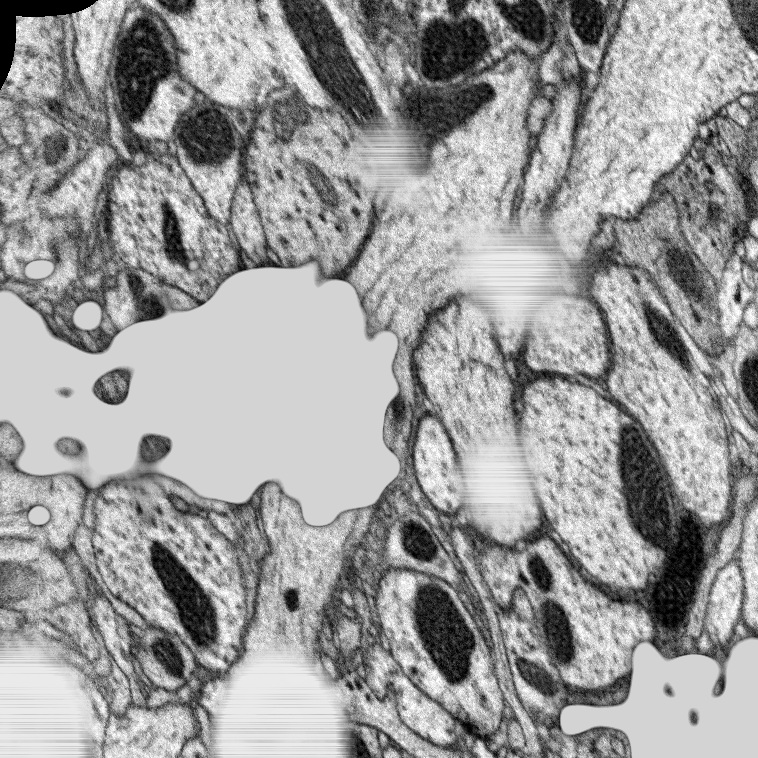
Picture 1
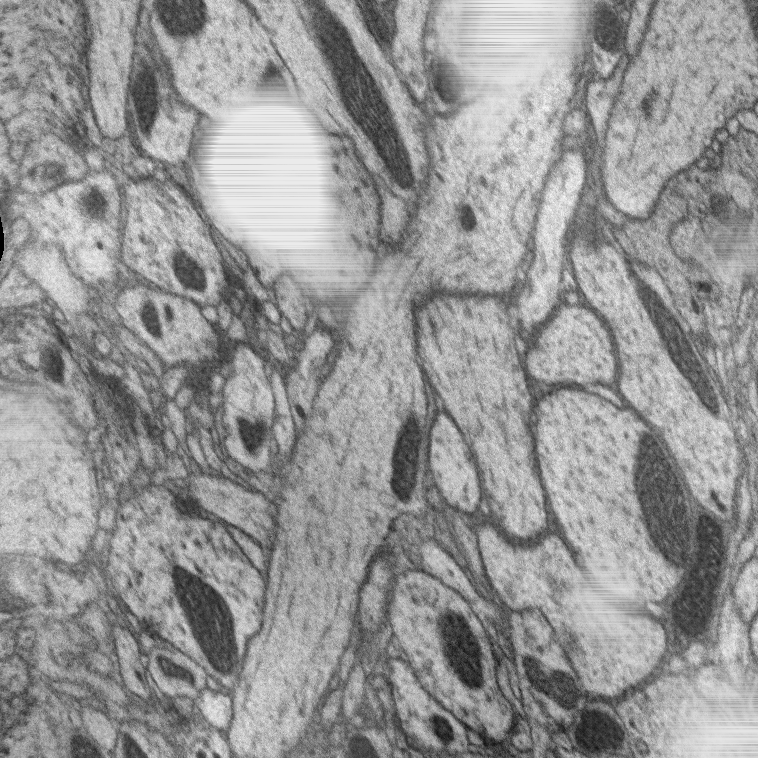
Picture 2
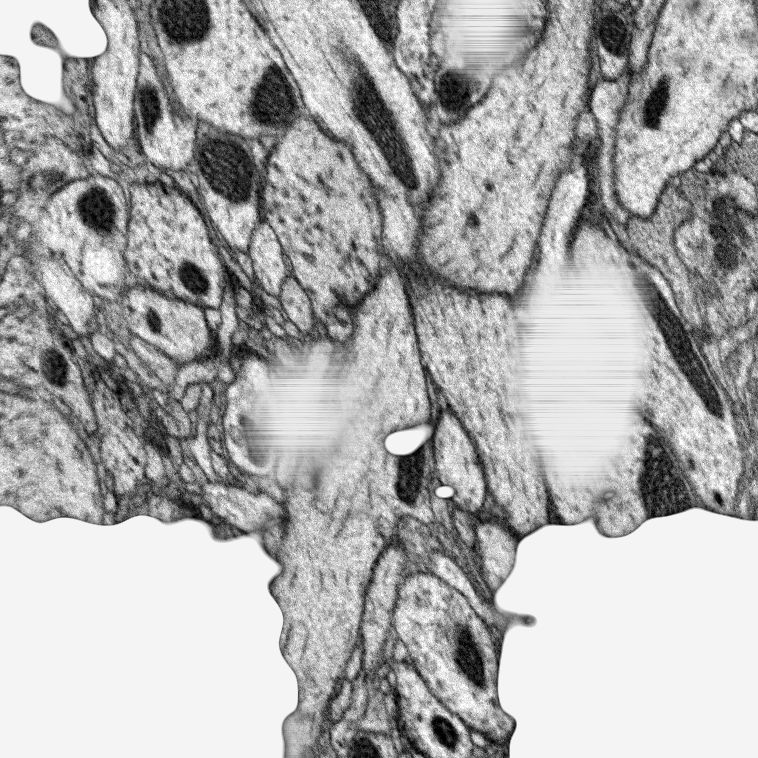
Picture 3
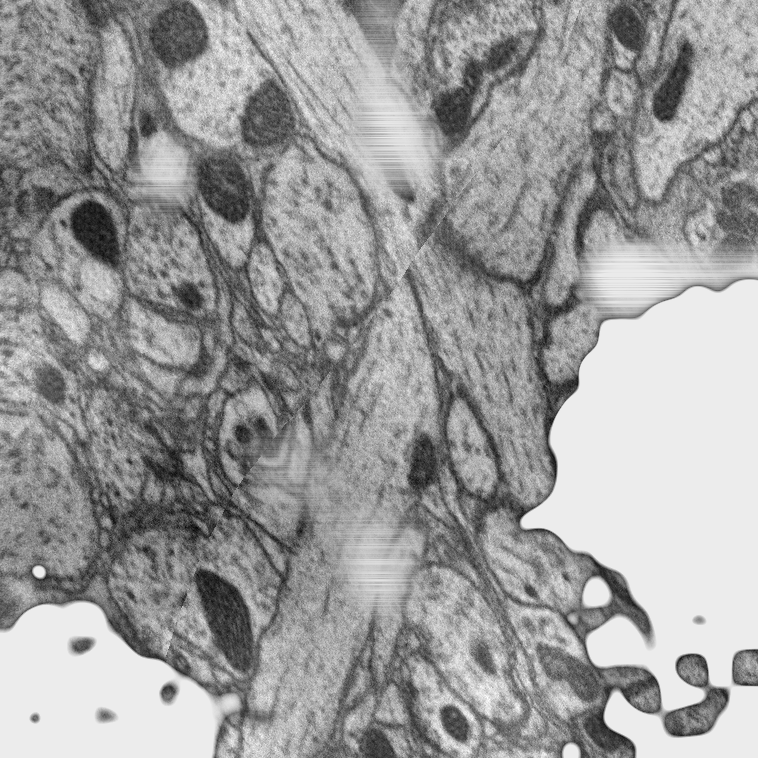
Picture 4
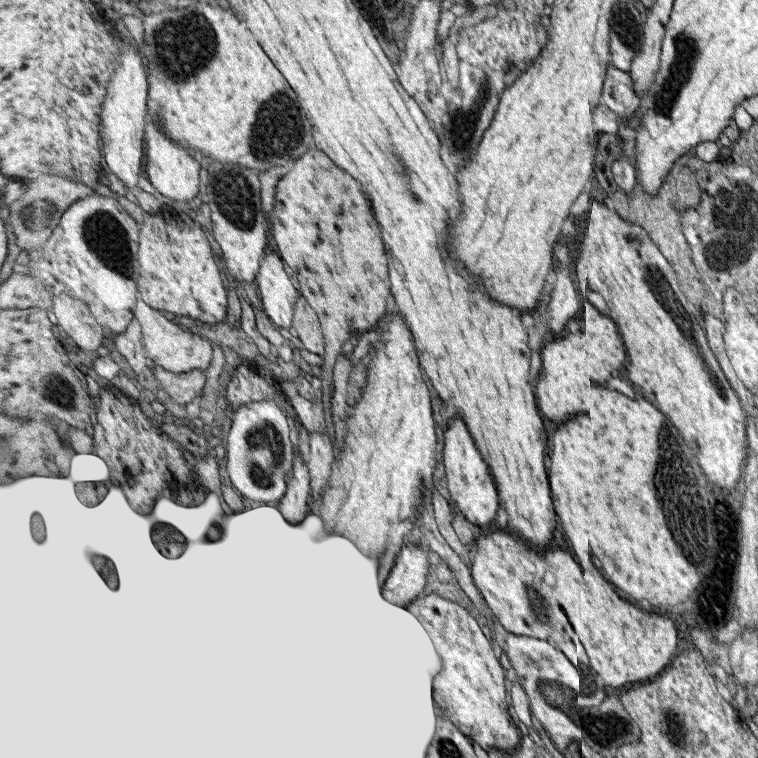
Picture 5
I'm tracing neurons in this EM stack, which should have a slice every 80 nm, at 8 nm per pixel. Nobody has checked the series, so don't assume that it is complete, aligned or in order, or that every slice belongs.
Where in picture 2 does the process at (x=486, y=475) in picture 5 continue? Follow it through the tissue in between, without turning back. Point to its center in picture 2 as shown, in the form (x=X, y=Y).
(x=455, y=475)

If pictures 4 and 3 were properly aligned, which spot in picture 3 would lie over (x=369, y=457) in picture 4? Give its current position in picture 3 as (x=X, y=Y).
(x=362, y=469)

